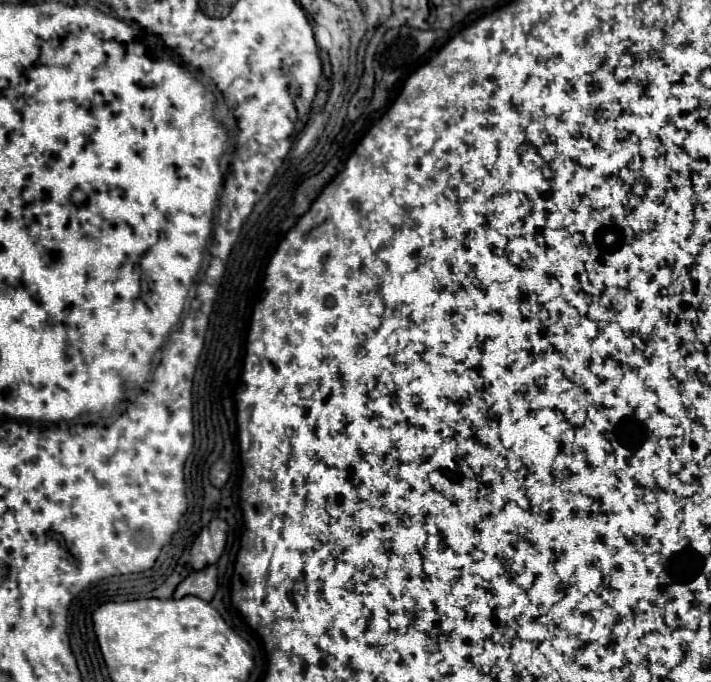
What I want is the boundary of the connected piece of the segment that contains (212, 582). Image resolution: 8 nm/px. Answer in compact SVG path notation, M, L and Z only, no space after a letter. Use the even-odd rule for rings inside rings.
M208 565L200 571L190 573L174 591L174 599L182 599L186 595L200 597L204 601L212 601L216 593L216 565Z

